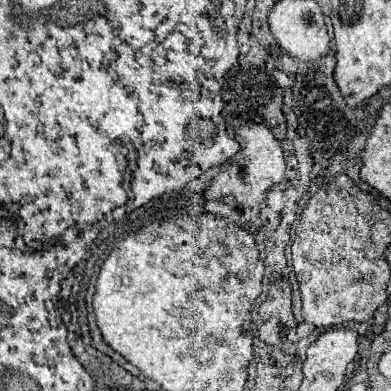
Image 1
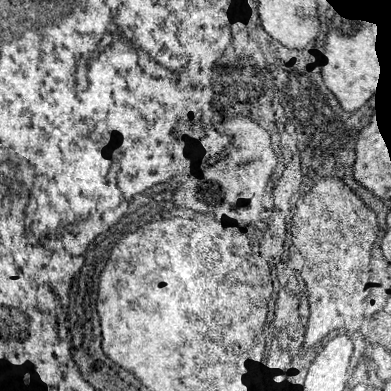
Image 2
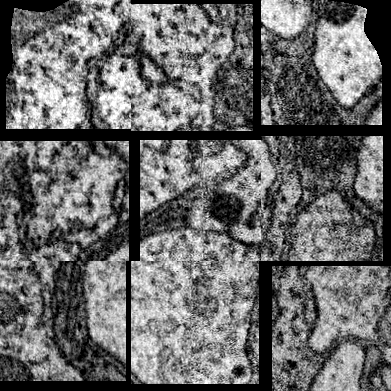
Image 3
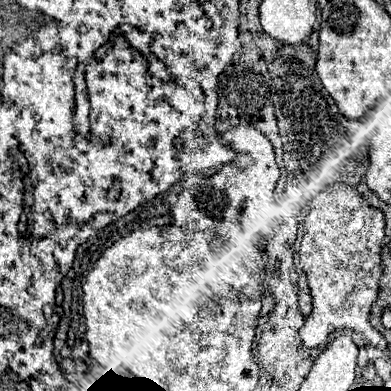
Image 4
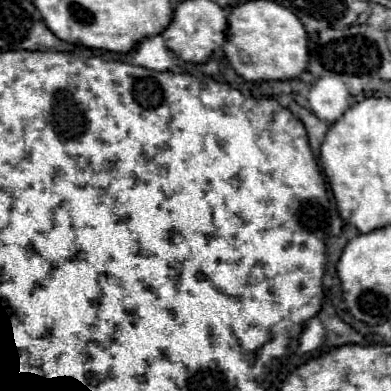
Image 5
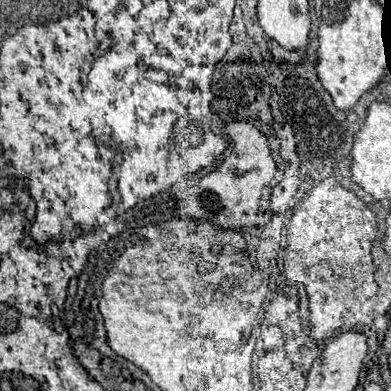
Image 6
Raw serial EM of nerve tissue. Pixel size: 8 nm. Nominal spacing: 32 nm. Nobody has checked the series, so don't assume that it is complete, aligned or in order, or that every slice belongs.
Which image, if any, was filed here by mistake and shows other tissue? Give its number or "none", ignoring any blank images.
5

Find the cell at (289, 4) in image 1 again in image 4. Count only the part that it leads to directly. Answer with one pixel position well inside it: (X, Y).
(288, 12)

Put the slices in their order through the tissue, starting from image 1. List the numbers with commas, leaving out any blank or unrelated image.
1, 6, 2, 3, 4

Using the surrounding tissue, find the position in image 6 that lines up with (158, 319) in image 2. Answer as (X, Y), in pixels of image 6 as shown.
(162, 321)

